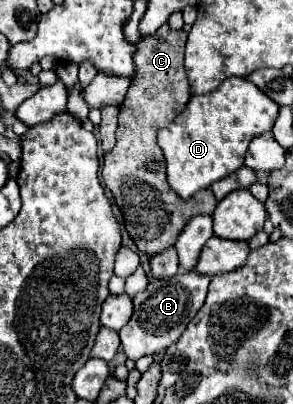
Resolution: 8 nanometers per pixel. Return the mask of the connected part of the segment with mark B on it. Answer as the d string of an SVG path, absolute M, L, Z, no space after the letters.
M178 273L170 279L154 279L150 281L148 289L134 297L134 315L132 319L120 329L120 341L124 355L132 361L138 361L144 355L154 355L166 351L172 343L180 339L186 329L186 323L198 313L206 299L210 277L192 273Z

